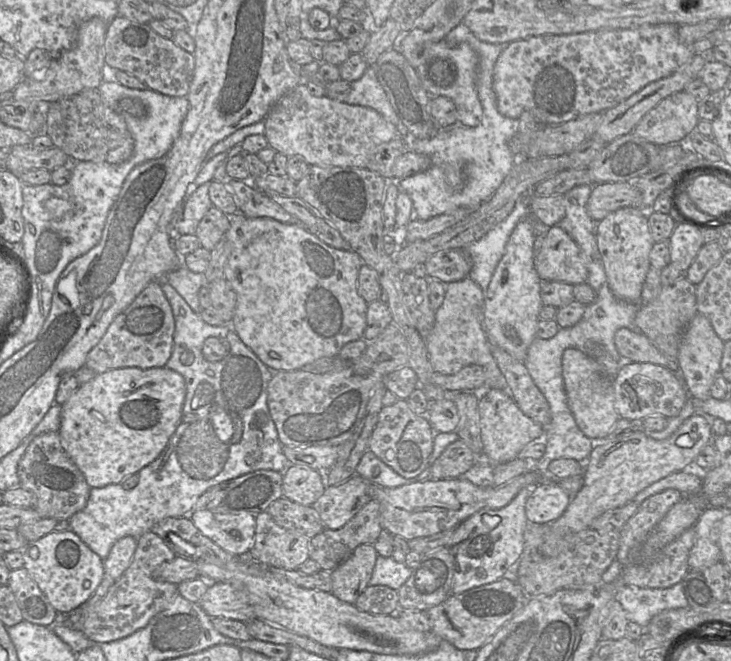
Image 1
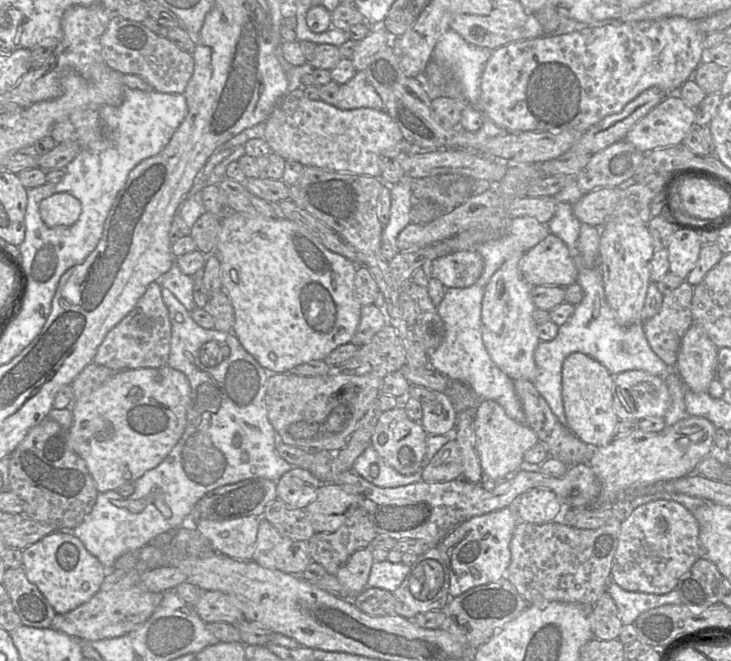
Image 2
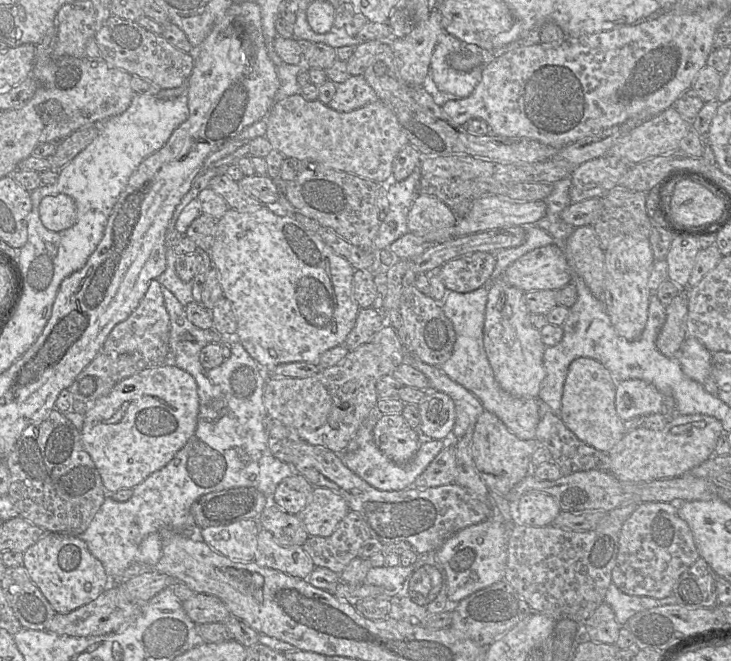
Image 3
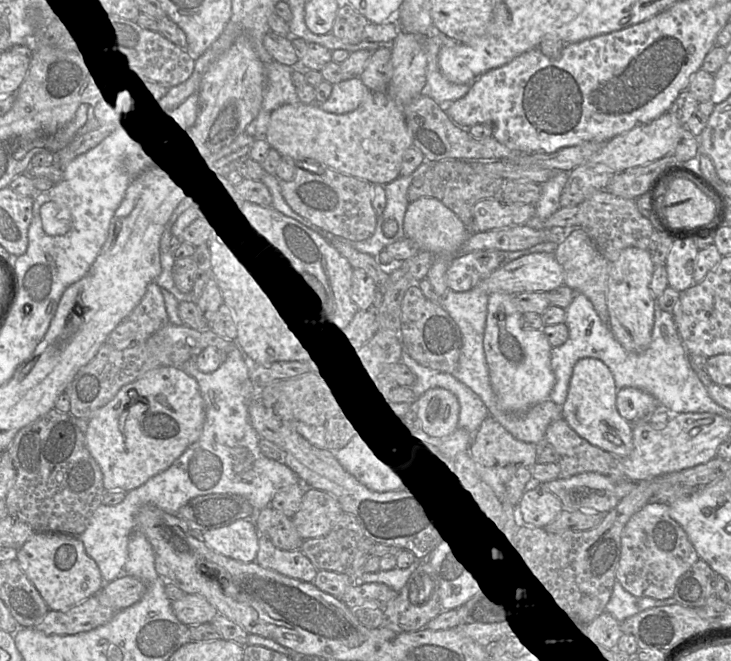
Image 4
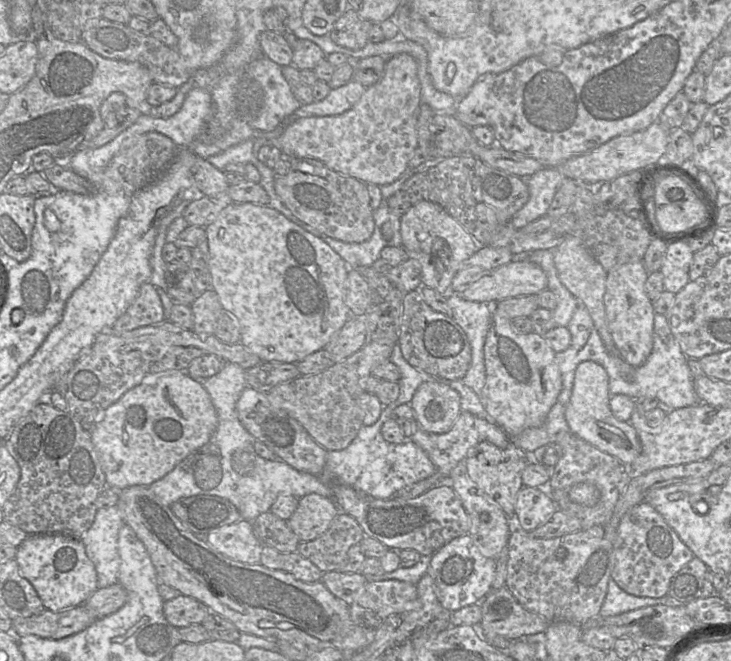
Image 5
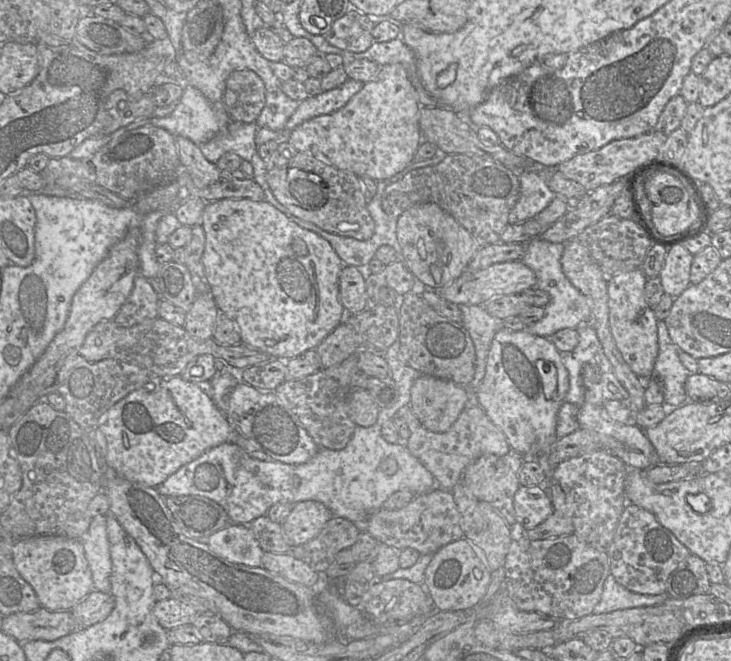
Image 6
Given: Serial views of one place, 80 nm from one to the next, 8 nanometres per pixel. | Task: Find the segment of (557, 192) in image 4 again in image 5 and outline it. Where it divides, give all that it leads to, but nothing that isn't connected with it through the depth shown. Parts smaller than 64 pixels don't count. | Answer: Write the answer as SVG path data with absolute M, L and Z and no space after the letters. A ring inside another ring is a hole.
M544 167L524 179L527 182L530 197L510 220L511 225L516 229L520 229L547 214L564 177L556 167Z

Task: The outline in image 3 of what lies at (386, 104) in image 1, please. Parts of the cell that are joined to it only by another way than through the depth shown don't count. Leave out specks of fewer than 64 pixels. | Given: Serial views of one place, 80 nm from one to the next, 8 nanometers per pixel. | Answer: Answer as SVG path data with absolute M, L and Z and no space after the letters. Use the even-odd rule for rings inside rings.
M364 75L350 76L336 85L336 93L328 106L338 112L350 112L379 100Z

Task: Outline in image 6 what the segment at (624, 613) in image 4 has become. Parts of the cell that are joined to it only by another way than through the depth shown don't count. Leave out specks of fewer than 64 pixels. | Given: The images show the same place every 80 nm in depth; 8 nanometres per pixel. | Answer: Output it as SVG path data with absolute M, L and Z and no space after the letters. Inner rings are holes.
M612 574L605 580L601 599L593 614L610 613L617 610L662 605L669 598L665 592L659 595L639 594L619 584Z

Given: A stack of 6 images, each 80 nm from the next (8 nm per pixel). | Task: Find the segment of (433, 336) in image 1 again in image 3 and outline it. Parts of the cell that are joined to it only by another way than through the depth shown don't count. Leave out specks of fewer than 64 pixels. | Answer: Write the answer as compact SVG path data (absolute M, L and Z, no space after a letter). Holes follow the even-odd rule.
M487 286L468 293L448 291L441 306L445 316L453 325L456 340L450 359L440 369L453 381L472 392L484 409L495 414L516 437L521 440L534 439L539 423L539 399L518 398L504 391L495 379L488 361L483 343L487 300Z

